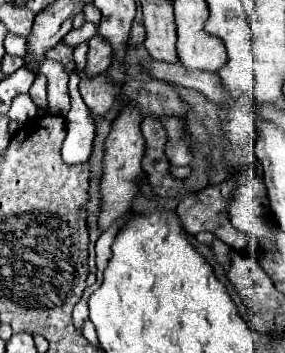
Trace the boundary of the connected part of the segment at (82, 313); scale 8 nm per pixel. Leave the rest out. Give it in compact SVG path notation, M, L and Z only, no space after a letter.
M96 285L94 287L88 287L86 291L84 291L84 295L82 295L82 299L78 301L78 305L74 307L74 327L78 329L78 331L82 331L82 327L84 327L84 323L88 321L88 297L90 297L90 293L96 289Z

